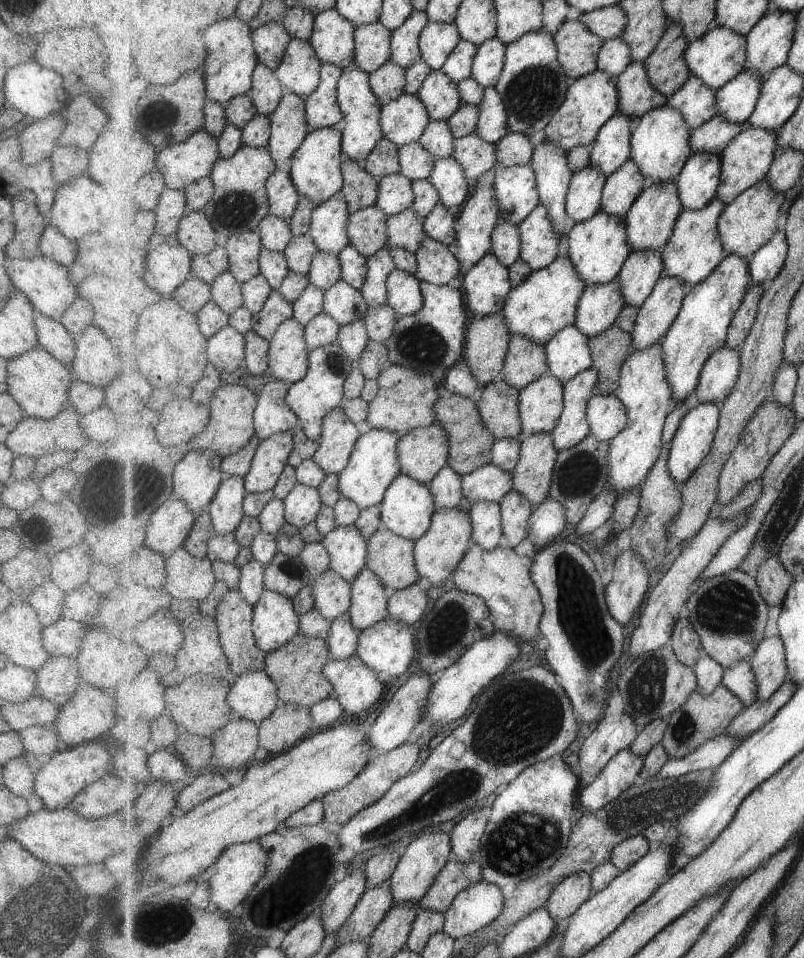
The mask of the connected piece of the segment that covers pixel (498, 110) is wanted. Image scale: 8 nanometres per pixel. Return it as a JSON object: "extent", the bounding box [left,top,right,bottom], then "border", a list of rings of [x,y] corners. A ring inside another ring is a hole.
{"extent":[477,87,510,143],"border":[[[497,87],[485,89],[484,101],[479,108],[480,121],[477,133],[490,143],[498,143],[510,132],[510,128],[508,127],[506,104]]]}

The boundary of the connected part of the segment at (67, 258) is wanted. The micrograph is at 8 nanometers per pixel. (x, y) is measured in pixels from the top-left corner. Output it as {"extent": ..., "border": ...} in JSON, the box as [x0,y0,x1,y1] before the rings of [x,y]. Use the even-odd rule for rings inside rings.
{"extent":[38,224,78,267],"border":[[[49,224],[45,225],[40,234],[38,247],[41,255],[64,267],[72,264],[78,251],[74,240],[65,238],[54,226]]]}

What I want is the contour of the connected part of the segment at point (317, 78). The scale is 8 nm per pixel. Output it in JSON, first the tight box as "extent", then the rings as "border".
{"extent":[275,37,323,99],"border":[[[293,37],[282,65],[275,71],[285,90],[306,99],[321,84],[323,64],[311,41]]]}

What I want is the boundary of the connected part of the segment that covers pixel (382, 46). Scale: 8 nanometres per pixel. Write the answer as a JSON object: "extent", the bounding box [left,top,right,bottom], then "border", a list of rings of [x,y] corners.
{"extent":[353,21,392,74],"border":[[[381,21],[356,28],[356,60],[353,65],[363,67],[370,74],[379,70],[384,64],[392,60],[392,30]]]}

